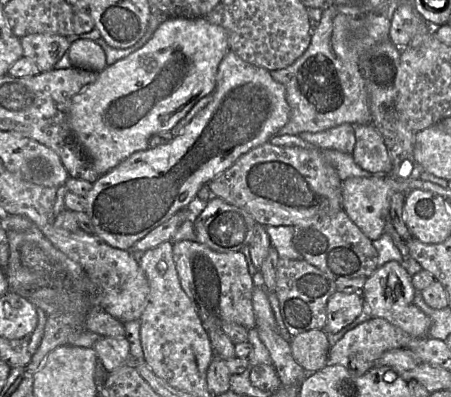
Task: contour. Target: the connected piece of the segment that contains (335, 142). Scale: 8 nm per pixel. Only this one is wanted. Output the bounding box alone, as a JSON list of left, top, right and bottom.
[298,123,355,154]

